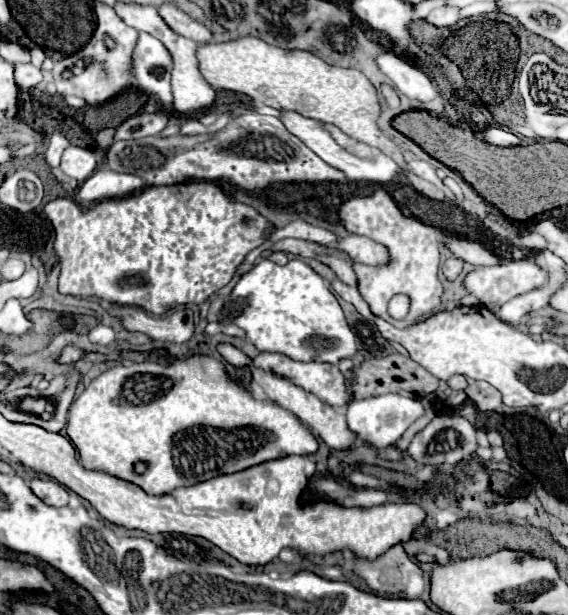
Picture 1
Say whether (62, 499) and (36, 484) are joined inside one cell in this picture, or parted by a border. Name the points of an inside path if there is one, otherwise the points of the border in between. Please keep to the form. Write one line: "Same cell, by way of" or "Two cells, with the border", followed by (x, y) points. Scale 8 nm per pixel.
Same cell, by way of (52, 487)

